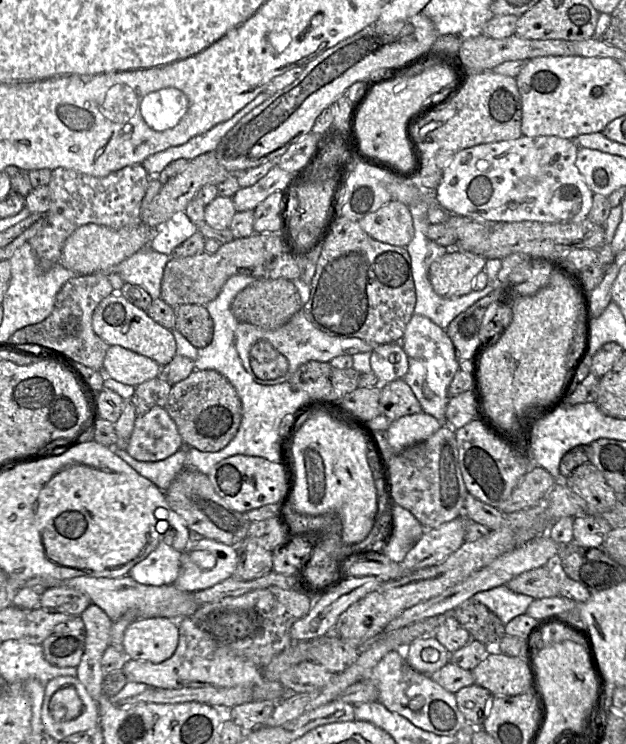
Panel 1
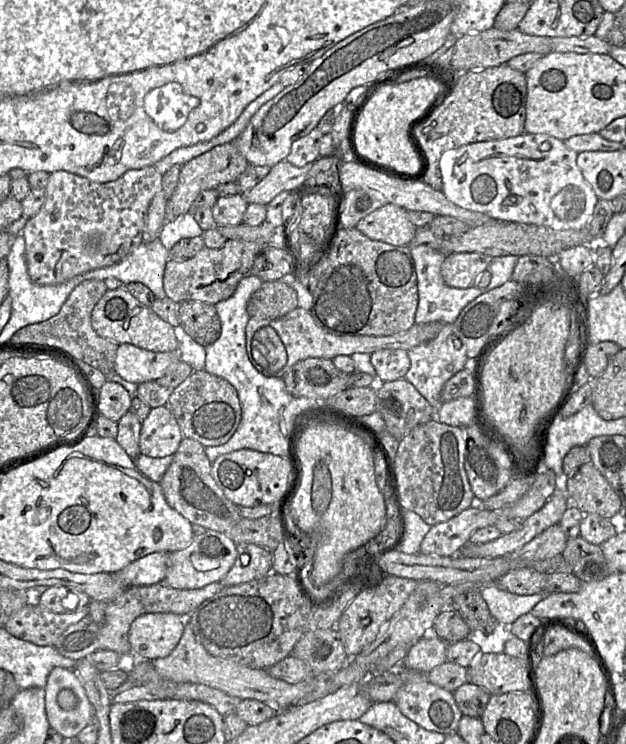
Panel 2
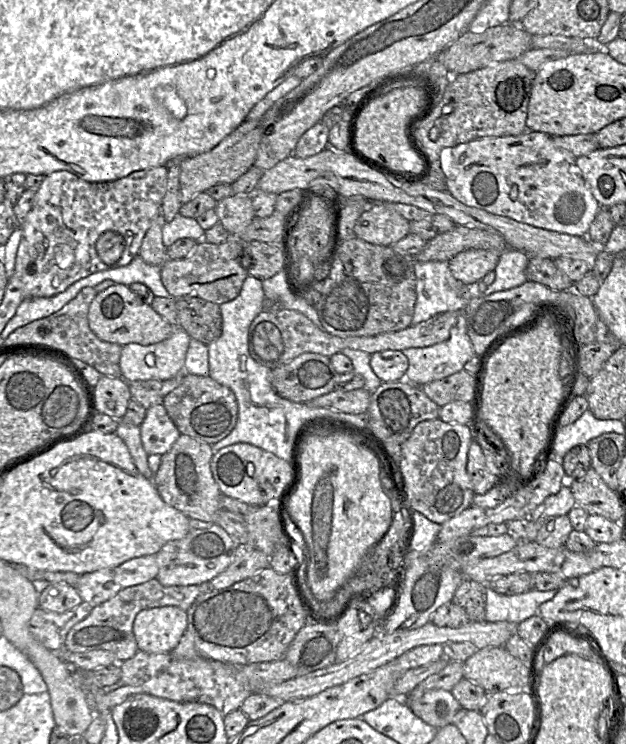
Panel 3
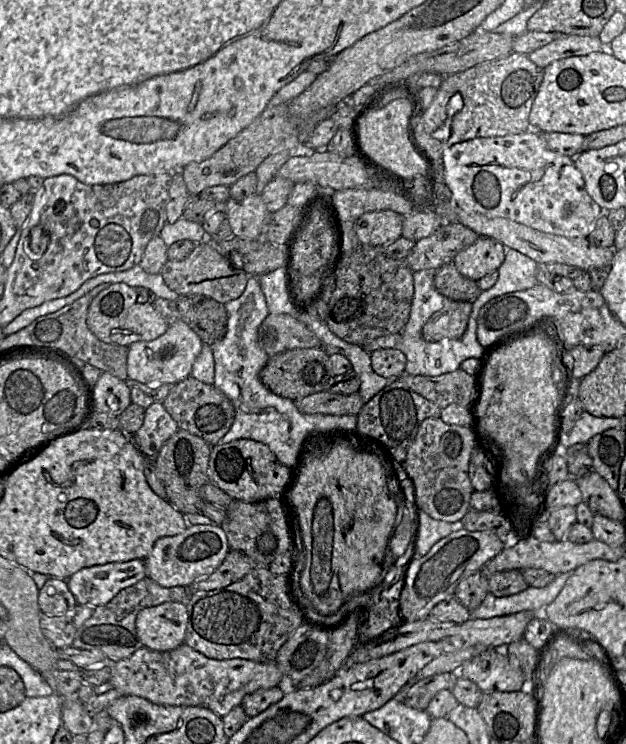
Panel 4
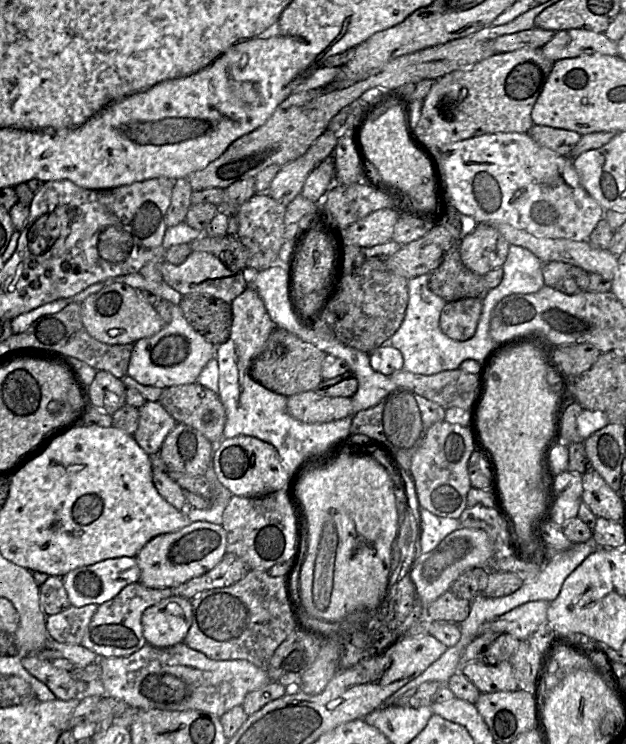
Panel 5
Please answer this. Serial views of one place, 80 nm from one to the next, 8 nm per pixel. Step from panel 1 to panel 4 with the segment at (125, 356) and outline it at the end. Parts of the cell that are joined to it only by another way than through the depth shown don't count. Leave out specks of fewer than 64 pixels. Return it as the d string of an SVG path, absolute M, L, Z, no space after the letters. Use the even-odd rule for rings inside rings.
M180 318L169 325L167 331L152 341L137 341L128 346L128 378L145 384L174 385L191 376L192 366L201 353L204 343Z

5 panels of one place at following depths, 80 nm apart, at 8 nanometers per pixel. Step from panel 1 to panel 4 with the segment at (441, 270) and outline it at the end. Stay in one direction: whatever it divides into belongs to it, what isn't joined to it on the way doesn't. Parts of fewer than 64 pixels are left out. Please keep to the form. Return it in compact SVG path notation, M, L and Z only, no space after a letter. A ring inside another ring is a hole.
M479 237L475 243L458 252L452 262L461 275L479 281L498 270L505 259L505 252L506 247L500 242Z

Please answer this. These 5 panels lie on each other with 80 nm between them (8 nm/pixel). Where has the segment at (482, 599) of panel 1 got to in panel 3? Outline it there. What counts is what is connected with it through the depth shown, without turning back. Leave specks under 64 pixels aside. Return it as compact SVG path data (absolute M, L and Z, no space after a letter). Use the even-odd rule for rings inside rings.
M486 588L485 620L507 621L513 624L538 614L539 606L551 600L558 590L539 591L531 589L517 595L504 595Z

